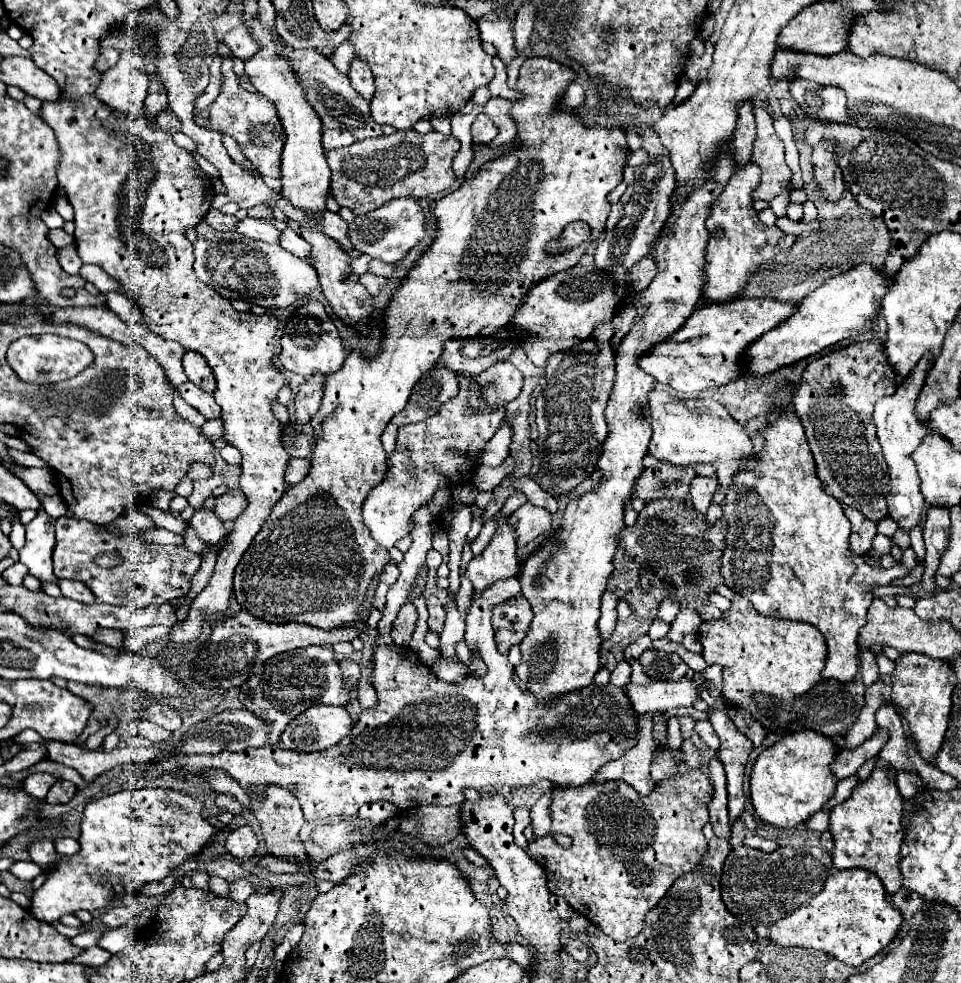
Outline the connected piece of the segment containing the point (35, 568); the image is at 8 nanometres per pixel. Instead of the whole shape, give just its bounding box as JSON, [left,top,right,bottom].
[18,511,58,583]

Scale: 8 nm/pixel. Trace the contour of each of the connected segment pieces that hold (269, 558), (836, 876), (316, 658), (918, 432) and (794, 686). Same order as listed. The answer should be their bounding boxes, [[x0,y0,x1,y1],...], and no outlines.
[[234,55,628,629],[722,847,902,967],[240,645,352,745],[874,357,930,533],[698,595,826,737]]

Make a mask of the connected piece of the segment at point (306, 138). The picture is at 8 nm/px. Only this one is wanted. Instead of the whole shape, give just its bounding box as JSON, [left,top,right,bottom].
[246,15,330,213]

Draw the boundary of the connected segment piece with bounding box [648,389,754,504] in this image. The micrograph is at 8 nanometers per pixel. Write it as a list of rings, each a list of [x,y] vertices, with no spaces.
[[[654,389],[650,393],[648,419],[652,425],[650,455],[672,465],[710,463],[716,467],[720,489],[714,494],[713,503],[720,504],[732,483],[734,473],[746,469],[746,461],[754,457],[754,445],[746,429],[716,401],[716,399],[678,399],[666,391]]]

